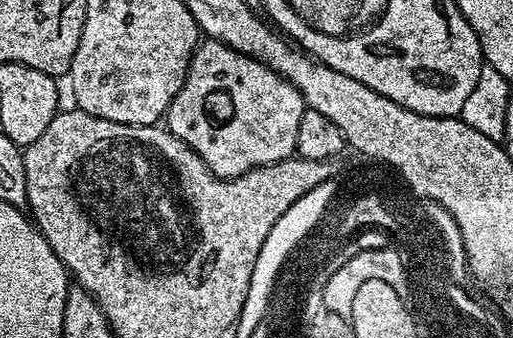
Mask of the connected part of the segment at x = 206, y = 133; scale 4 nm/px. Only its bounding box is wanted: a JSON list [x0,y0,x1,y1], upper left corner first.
[164,40,307,178]

